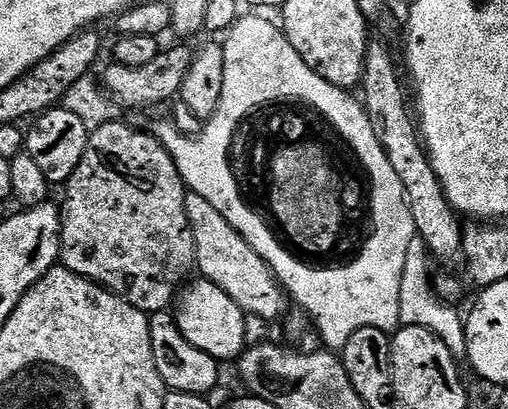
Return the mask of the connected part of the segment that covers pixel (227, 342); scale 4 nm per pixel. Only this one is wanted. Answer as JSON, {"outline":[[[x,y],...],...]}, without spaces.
{"outline":[[[195,278],[181,290],[174,307],[174,316],[182,335],[194,347],[206,351],[216,360],[224,363],[228,359],[237,360],[247,346],[246,314],[220,287],[206,278]]]}

